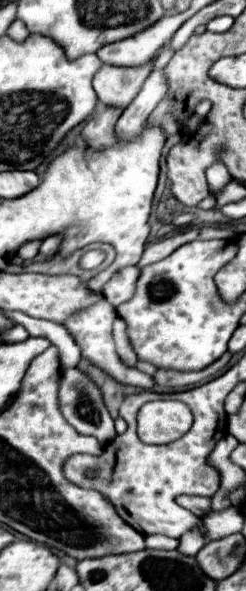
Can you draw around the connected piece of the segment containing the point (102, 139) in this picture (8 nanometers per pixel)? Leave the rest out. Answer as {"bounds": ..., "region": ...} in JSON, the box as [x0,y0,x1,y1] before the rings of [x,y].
{"bounds":[82,106,124,148],"region":[[[104,106],[104,110],[98,116],[92,116],[90,120],[86,120],[86,124],[82,128],[84,140],[94,148],[112,146],[114,144],[114,136],[112,136],[114,124],[122,112],[124,110],[120,110],[120,108],[106,108]]]}

